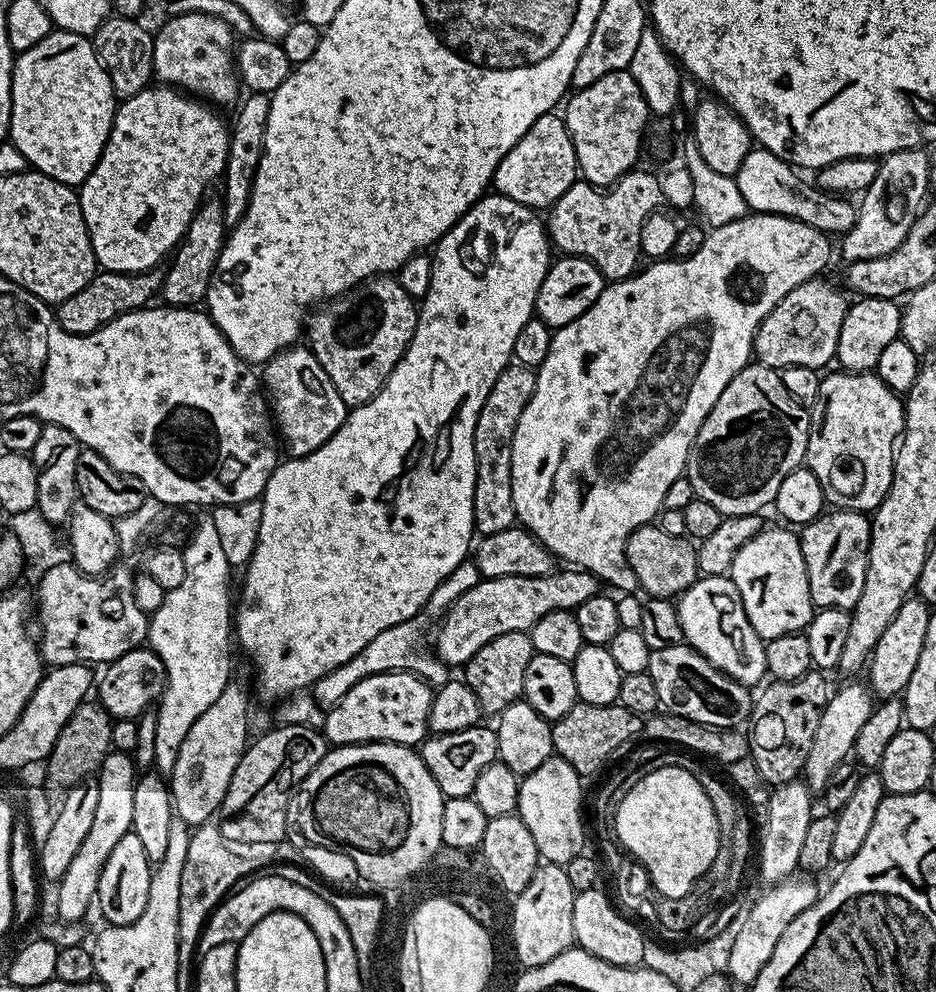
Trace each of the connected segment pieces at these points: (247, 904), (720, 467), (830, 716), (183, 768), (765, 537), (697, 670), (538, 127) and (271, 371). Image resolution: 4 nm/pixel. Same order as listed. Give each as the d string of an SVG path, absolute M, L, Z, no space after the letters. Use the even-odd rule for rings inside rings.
M278 872L264 874L251 880L249 879L226 896L209 917L200 933L200 940L196 944L199 955L205 954L207 950L214 950L220 945L239 944L242 938L246 938L246 934L267 915L286 912L298 914L310 926L310 930L314 932L318 940L318 946L321 947L323 965L326 968L340 968L340 972L344 972L344 968L360 968L357 951L354 950L354 944L350 939L350 932L346 929L341 915L330 906L324 894L318 894L317 889L313 887L300 886L282 878Z
M750 362L729 384L716 393L714 406L709 408L694 442L690 446L686 479L695 499L710 502L721 517L755 516L775 501L782 478L805 463L808 454L808 421L810 412L799 404L782 386L779 371L759 362Z
M848 682L845 688L840 688L837 692L835 689L829 695L828 704L818 722L818 730L814 730L814 742L810 746L810 754L806 758L803 771L806 783L813 793L823 793L835 768L853 755L858 730L862 730L866 718L870 718L872 713L874 697L871 691L863 683L860 683L861 685L852 683L856 682Z
M229 682L226 690L199 716L178 750L174 770L170 774L170 799L175 815L189 826L209 823L215 812L224 807L226 790L244 750L250 743L248 736L248 692L237 682Z
M765 527L754 539L746 542L742 550L734 554L730 573L730 579L742 598L746 618L750 618L750 626L765 642L803 633L814 611L810 582L806 578L806 562L802 558L797 533L779 527Z
M681 642L666 646L666 650L652 650L648 659L650 678L658 690L660 708L665 713L681 716L694 724L704 724L708 728L727 728L736 730L740 723L747 721L752 714L754 696L747 687L728 679L718 671L704 656Z
M549 110L516 138L516 145L498 162L492 173L492 184L501 196L533 210L551 209L578 179L574 142L564 125L563 115Z
M286 346L263 365L262 388L278 429L279 439L288 447L289 457L305 456L322 446L342 426L350 411L342 402L334 382L322 370L311 347Z

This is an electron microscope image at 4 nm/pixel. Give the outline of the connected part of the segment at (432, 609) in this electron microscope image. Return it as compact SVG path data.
M465 562L458 565L438 586L438 590L434 590L434 594L430 594L430 598L424 603L424 611L417 614L412 620L402 622L398 626L390 626L390 630L382 630L382 634L378 634L378 638L374 638L374 642L367 644L357 656L350 658L350 662L338 666L338 670L326 674L320 681L312 685L310 693L318 706L325 710L333 708L355 684L362 682L362 678L370 678L374 674L383 672L412 672L413 675L422 677L427 684L433 686L447 682L450 678L449 665L435 655L427 656L420 649L424 644L424 631L428 627L431 629L434 622L439 621L447 612L448 607L454 602L458 602L458 598L462 598L462 594L466 594L466 590L474 587L481 578L475 563Z

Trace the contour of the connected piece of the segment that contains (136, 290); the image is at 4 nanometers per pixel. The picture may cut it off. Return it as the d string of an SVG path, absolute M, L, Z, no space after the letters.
M159 267L149 272L106 272L97 271L85 288L78 290L78 294L70 294L60 304L55 305L54 311L58 326L70 334L85 336L98 330L104 324L109 324L115 316L132 312L153 303L160 287L164 284L164 273Z

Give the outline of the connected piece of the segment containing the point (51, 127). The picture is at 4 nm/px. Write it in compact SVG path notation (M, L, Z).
M53 30L46 38L42 38L42 42L38 42L38 46L34 46L30 50L17 55L14 74L12 75L12 113L10 114L10 130L8 134L10 142L28 159L29 165L35 171L46 174L63 184L71 184L73 186L83 184L85 178L94 170L94 166L106 146L108 135L112 129L112 119L116 117L117 107L118 98L112 93L110 78L106 74L104 67L98 62L96 52L92 48L92 41L89 37L83 36L82 34L74 34L73 32Z

